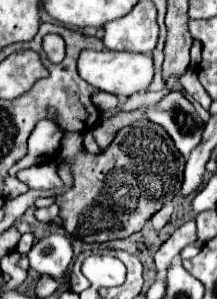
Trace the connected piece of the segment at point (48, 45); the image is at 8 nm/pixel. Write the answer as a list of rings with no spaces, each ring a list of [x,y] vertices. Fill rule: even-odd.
[[[47,35],[43,39],[43,51],[51,63],[59,63],[65,57],[65,43],[59,35]]]

